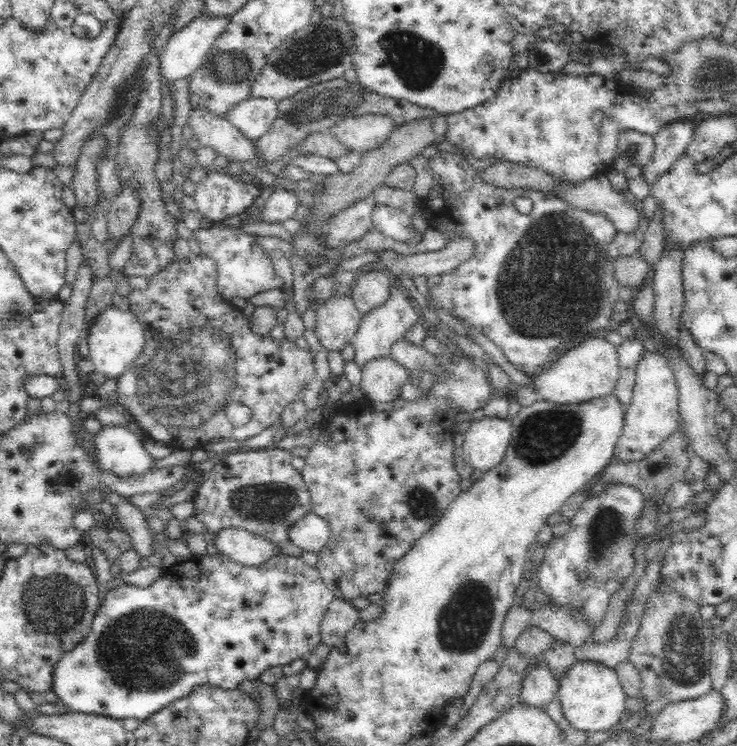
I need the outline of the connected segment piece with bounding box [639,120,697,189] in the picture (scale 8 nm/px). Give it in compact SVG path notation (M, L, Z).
M676 120L662 127L652 139L654 139L654 155L649 164L641 168L639 178L644 178L649 189L658 182L662 174L676 163L676 160L685 154L692 132L697 120Z

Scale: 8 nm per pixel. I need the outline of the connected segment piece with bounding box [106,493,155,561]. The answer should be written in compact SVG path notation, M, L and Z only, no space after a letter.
M108 493L106 498L115 506L114 515L118 517L119 527L131 536L133 549L146 561L147 556L154 553L152 540L155 539L144 519L146 511L133 506L125 496L116 493Z

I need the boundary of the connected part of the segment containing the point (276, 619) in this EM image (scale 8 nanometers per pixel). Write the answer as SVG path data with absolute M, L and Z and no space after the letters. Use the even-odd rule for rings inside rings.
M220 554L216 556L192 555L181 565L168 568L163 576L156 579L148 587L138 587L124 583L121 586L103 591L102 602L91 624L91 634L79 643L72 651L66 652L62 659L54 666L53 684L51 690L56 695L68 713L80 712L86 715L105 715L114 719L137 719L139 722L147 720L169 706L174 700L182 700L194 688L201 685L222 687L232 690L244 680L254 681L270 668L282 667L297 659L305 659L321 643L321 620L326 609L335 598L333 592L324 584L317 567L306 565L302 557L288 555L274 555L258 566L246 566L236 563Z

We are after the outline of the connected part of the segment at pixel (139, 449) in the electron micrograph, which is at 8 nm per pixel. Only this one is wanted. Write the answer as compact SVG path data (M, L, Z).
M103 425L94 435L94 451L99 465L114 474L138 476L146 474L152 457L144 449L144 440L122 425Z

